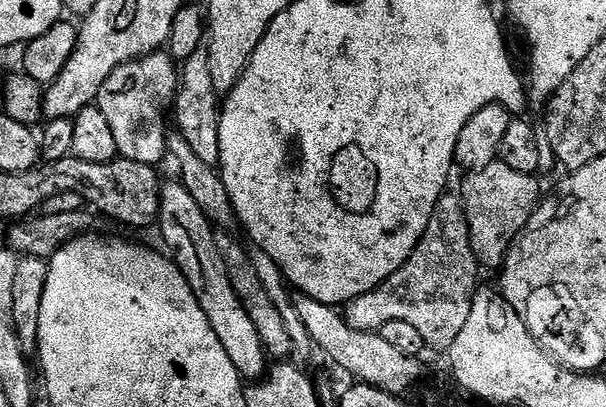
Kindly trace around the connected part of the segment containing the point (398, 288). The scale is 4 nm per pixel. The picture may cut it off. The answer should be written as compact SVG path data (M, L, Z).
M446 193L435 205L435 213L431 213L431 221L409 260L373 291L350 301L343 311L345 320L360 331L376 332L387 321L408 321L415 325L426 348L448 352L463 325L467 325L467 317L471 317L473 297L479 290L477 271L479 264L471 249L465 202L460 194Z

